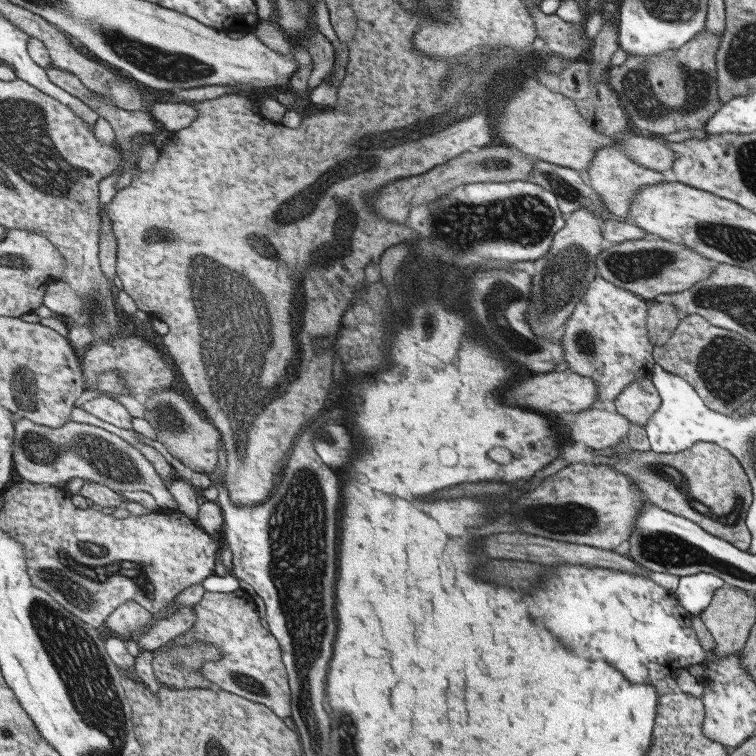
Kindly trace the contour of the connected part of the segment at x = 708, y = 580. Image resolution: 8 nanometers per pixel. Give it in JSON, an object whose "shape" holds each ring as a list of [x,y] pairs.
{"shape":[[[703,571],[680,576],[675,596],[678,596],[679,604],[682,604],[687,612],[691,612],[692,616],[699,616],[710,603],[713,591],[723,584],[721,578]]]}

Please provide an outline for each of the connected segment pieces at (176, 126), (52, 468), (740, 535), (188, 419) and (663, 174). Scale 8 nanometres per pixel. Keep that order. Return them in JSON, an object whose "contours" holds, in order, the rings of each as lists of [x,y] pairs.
{"contours":[[[[187,101],[181,103],[153,103],[147,111],[151,116],[163,124],[163,128],[169,133],[174,133],[197,120],[199,111],[194,106],[187,104]]],[[[22,419],[15,425],[15,432],[17,432],[14,446],[15,469],[16,473],[25,481],[57,486],[61,483],[71,482],[71,480],[83,480],[83,482],[93,480],[93,482],[109,486],[117,494],[122,491],[145,490],[155,498],[159,507],[174,510],[178,508],[178,501],[169,494],[168,486],[163,484],[163,479],[155,472],[153,464],[143,457],[141,452],[133,447],[133,444],[129,444],[127,440],[123,440],[121,436],[117,436],[113,432],[108,432],[99,426],[93,426],[93,424],[71,421],[63,427],[50,428],[28,419]]],[[[624,437],[613,446],[617,457],[605,461],[628,477],[649,503],[700,526],[705,532],[746,551],[751,546],[751,531],[742,515],[753,502],[750,477],[738,458],[725,448],[713,443],[695,443],[694,446],[673,454],[631,450]]],[[[172,389],[154,392],[146,399],[145,406],[144,419],[157,429],[158,441],[166,447],[173,458],[187,468],[205,474],[219,467],[219,452],[223,447],[222,432],[207,417],[203,418],[183,394]]],[[[615,146],[599,148],[598,151],[595,151],[593,162],[585,172],[588,179],[587,184],[599,195],[606,212],[622,219],[626,219],[628,206],[635,190],[639,190],[641,186],[647,186],[647,184],[659,184],[659,182],[673,182],[676,180],[672,169],[657,172],[638,166],[623,154],[620,148]]]]}

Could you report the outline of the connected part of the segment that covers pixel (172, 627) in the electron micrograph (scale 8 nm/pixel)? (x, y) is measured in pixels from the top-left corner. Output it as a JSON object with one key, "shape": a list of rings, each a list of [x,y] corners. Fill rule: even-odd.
{"shape":[[[181,605],[172,615],[156,619],[145,633],[133,638],[133,640],[140,651],[150,650],[153,652],[167,641],[174,640],[177,636],[189,631],[194,624],[195,618],[193,607]]]}

